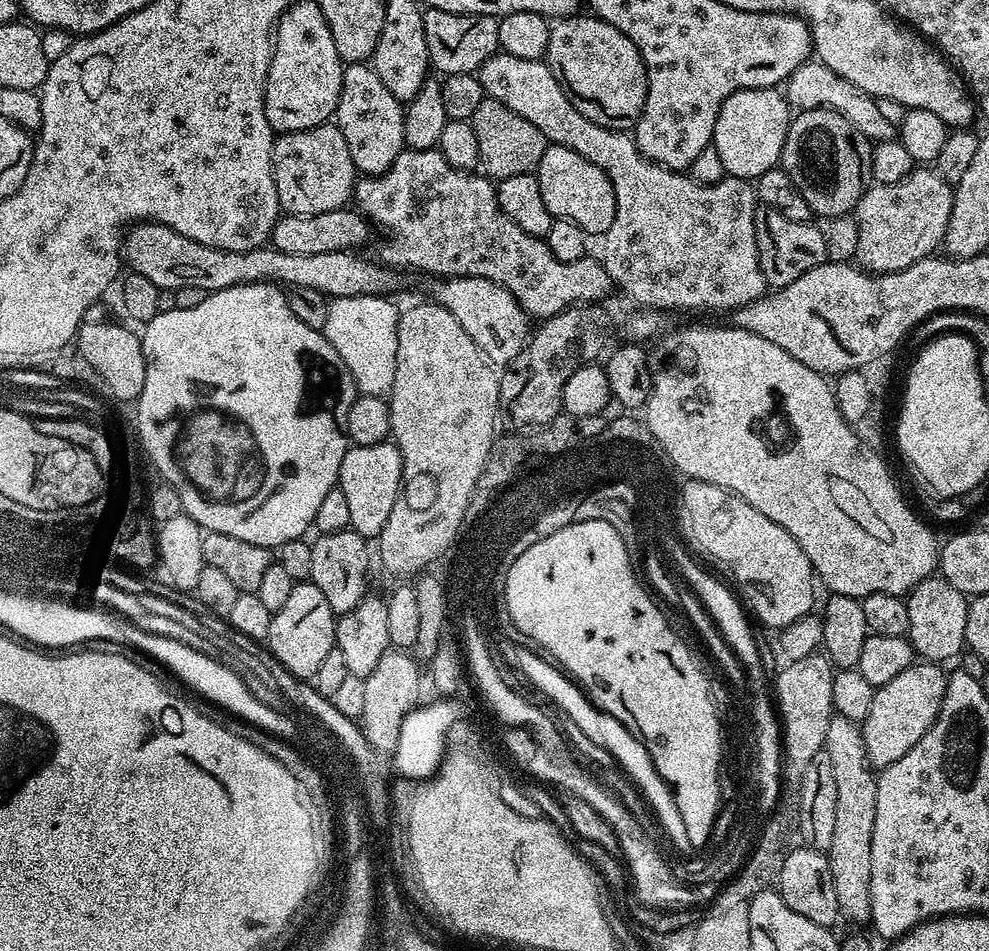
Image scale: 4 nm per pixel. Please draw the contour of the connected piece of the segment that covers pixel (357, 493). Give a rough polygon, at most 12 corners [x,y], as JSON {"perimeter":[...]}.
{"perimeter":[[395,443],[352,446],[338,486],[350,528],[373,538],[405,479]]}

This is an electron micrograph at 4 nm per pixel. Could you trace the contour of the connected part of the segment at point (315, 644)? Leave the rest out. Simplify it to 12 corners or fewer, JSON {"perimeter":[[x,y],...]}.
{"perimeter":[[298,582],[272,613],[267,651],[311,681],[336,647],[337,613]]}

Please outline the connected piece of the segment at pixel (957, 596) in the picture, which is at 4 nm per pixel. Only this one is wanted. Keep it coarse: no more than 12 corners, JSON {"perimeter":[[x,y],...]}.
{"perimeter":[[939,574],[906,596],[907,640],[924,662],[966,645],[969,597]]}

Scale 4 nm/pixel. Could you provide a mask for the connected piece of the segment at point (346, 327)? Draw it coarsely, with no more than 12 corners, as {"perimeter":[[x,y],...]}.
{"perimeter":[[332,298],[324,337],[357,393],[394,386],[401,309]]}

